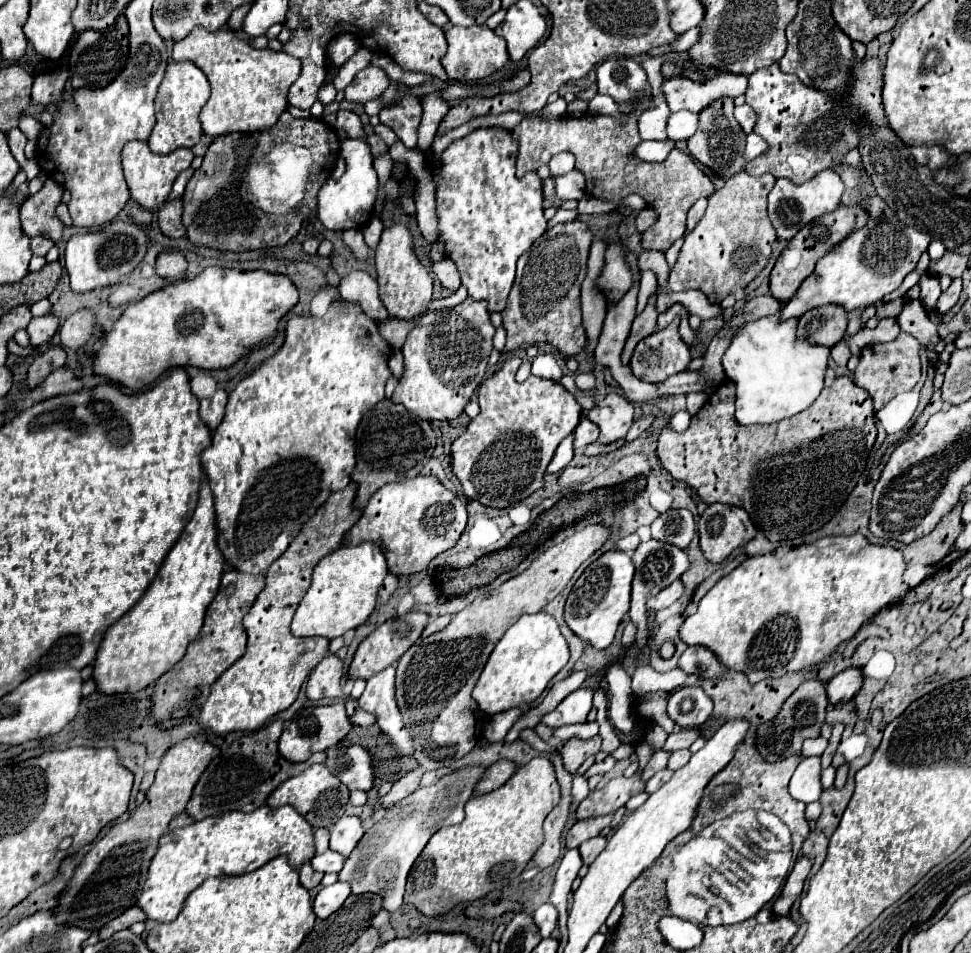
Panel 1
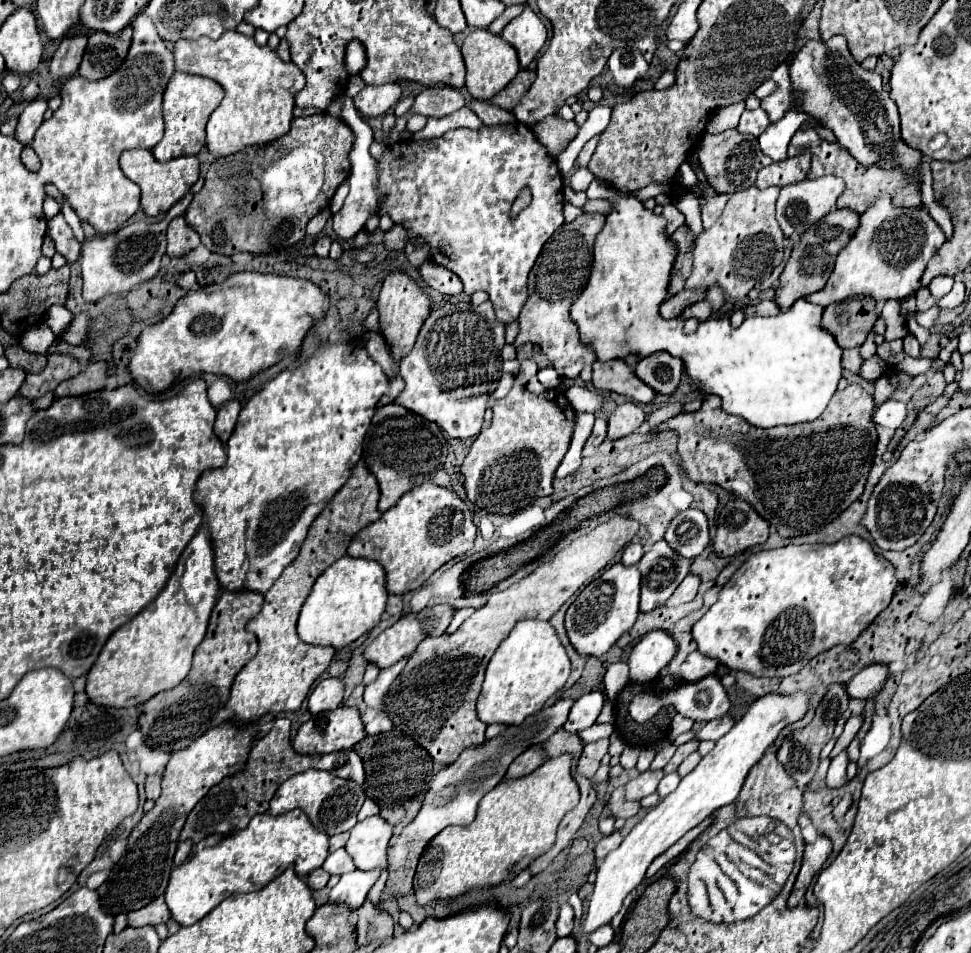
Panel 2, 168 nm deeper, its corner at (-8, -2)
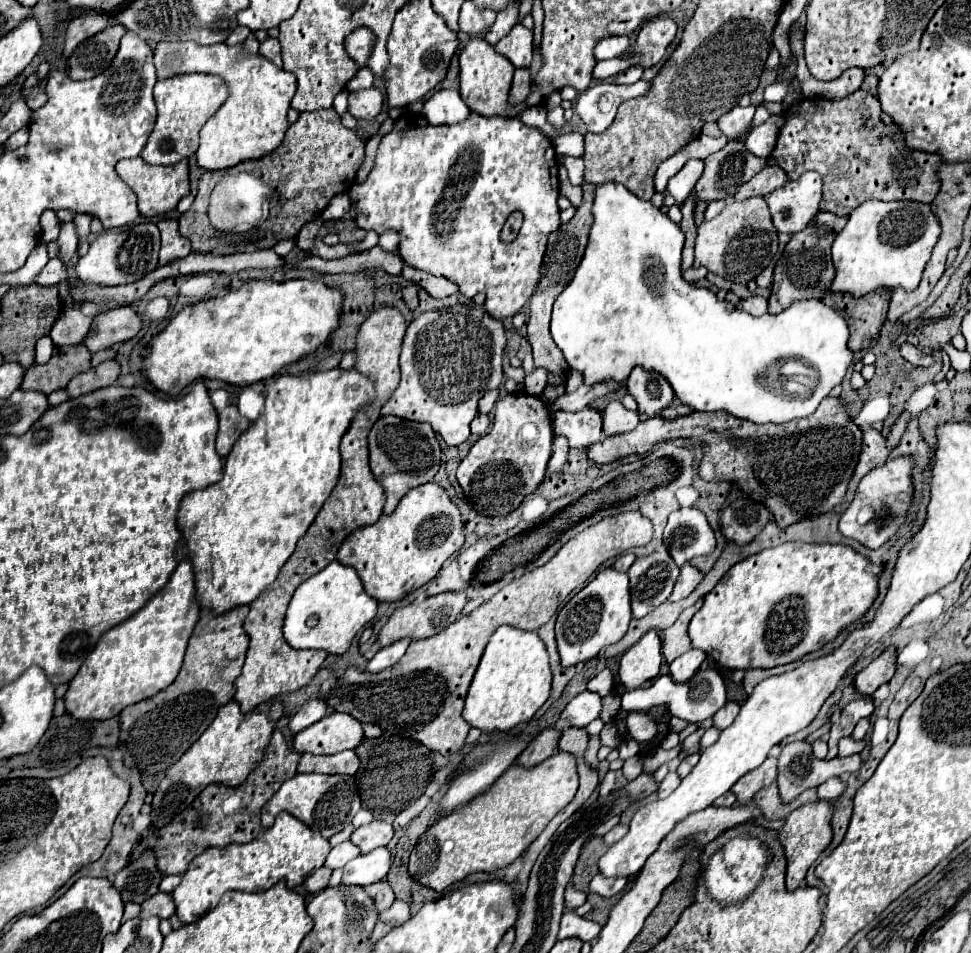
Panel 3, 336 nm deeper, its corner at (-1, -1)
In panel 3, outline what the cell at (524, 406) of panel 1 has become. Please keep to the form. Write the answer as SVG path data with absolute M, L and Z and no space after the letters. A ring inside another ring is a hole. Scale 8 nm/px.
M506 393L494 405L490 433L482 435L460 461L458 483L472 509L480 515L508 515L522 499L538 489L552 457L552 413L542 397Z

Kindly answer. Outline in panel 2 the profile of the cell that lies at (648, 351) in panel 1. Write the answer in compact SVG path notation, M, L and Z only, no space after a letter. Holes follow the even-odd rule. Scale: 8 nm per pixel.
M651 354L641 358L635 368L635 376L651 386L657 394L675 394L683 374L683 362L671 354Z

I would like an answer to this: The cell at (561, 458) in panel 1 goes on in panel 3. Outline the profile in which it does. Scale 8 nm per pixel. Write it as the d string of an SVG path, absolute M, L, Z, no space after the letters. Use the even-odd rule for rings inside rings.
M554 437L554 447L552 447L552 459L548 463L548 471L560 471L568 459L568 439L564 437Z

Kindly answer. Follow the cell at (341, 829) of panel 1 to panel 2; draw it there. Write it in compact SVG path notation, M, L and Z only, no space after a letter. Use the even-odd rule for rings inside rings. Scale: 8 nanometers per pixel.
M371 816L351 830L351 838L347 842L347 852L353 856L355 866L359 870L371 870L380 866L381 874L369 892L371 902L381 900L381 892L388 878L387 846L393 836L393 826L381 816Z

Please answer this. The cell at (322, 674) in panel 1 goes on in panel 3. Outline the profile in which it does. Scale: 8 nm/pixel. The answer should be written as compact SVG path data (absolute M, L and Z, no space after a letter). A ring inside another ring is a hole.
M310 697L310 699L300 707L300 711L290 719L288 727L292 729L292 733L298 733L298 731L306 729L308 725L320 721L326 713L328 713L326 701L320 699L320 697Z

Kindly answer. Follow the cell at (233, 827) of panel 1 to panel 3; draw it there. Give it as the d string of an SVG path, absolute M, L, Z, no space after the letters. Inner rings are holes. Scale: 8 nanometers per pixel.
M278 813L272 827L262 829L256 839L250 843L238 845L232 843L224 849L210 847L204 853L196 855L182 875L180 885L170 893L176 905L176 915L182 923L192 923L208 913L226 891L248 891L258 893L270 889L274 883L284 881L288 887L302 885L302 881L324 865L324 859L330 851L330 843L318 833L308 829L302 821L290 813Z

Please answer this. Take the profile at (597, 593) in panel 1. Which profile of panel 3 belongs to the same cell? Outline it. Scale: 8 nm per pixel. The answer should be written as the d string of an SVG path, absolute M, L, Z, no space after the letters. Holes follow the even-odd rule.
M614 567L602 569L582 591L578 591L558 613L556 641L564 667L588 661L600 653L600 649L620 641L628 631L630 613L630 587L628 575L618 573Z

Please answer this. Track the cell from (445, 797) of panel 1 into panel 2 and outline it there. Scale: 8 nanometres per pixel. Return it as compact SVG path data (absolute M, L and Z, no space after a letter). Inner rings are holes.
M559 700L553 706L539 710L537 714L529 716L523 724L509 726L509 728L505 728L503 734L499 734L491 740L485 740L479 746L467 748L453 764L447 764L443 770L439 770L433 776L431 788L423 800L421 812L417 814L417 818L409 826L405 826L405 830L397 838L395 846L391 846L387 852L389 854L387 890L393 896L395 894L407 894L411 890L417 860L419 860L423 848L429 844L429 840L435 834L439 834L445 826L469 826L477 816L479 802L483 800L483 796L487 792L491 792L503 780L509 764L521 752L525 752L529 746L543 744L557 728L561 728L567 720L571 706L573 706L573 700Z

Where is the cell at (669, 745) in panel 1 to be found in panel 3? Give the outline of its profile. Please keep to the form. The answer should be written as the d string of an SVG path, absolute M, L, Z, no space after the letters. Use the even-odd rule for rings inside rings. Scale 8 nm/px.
M728 701L714 717L712 717L712 721L714 721L714 727L718 729L718 731L722 731L722 729L726 729L728 725L732 725L732 721L736 719L736 715L738 715L738 711L740 711L740 707L738 707L738 703L734 703L734 701Z

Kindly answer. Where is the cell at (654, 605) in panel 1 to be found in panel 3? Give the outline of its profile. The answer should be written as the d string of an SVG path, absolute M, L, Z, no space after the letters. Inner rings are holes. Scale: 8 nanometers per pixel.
M682 565L682 571L680 571L680 575L678 575L678 581L676 581L676 585L674 585L674 591L672 591L672 595L670 595L670 601L680 601L680 599L684 599L684 597L688 597L694 589L696 589L696 585L702 581L702 573L696 569L696 567L692 567L692 565Z

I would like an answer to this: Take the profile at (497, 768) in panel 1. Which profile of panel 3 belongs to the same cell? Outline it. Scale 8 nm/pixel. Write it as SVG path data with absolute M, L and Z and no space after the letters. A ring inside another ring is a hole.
M544 729L518 757L518 765L524 765L524 767L532 767L532 765L538 765L542 763L544 759L548 759L554 751L556 751L556 745L558 745L558 739L560 739L560 731L558 729Z

